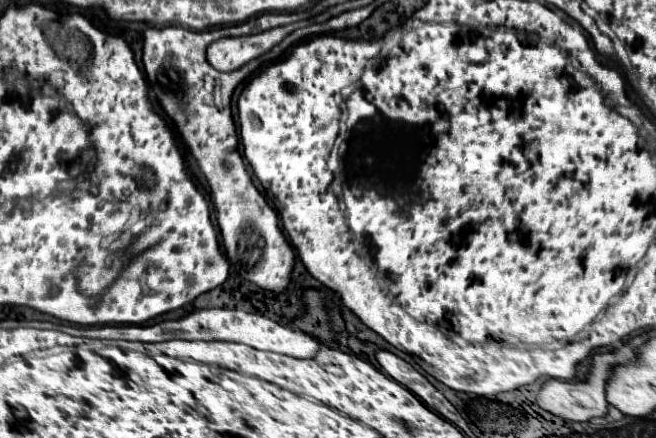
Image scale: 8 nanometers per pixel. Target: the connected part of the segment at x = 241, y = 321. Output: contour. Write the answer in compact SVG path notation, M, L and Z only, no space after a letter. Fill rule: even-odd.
M202 308L192 312L190 316L182 320L166 320L158 322L152 326L92 326L81 327L80 336L89 339L108 339L108 340L138 340L138 342L164 342L164 340L226 340L226 342L242 342L248 344L256 350L268 350L268 352L278 352L294 358L314 358L320 344L304 334L296 332L292 328L286 328L278 322L262 314L250 314L244 310L228 310L228 308Z

